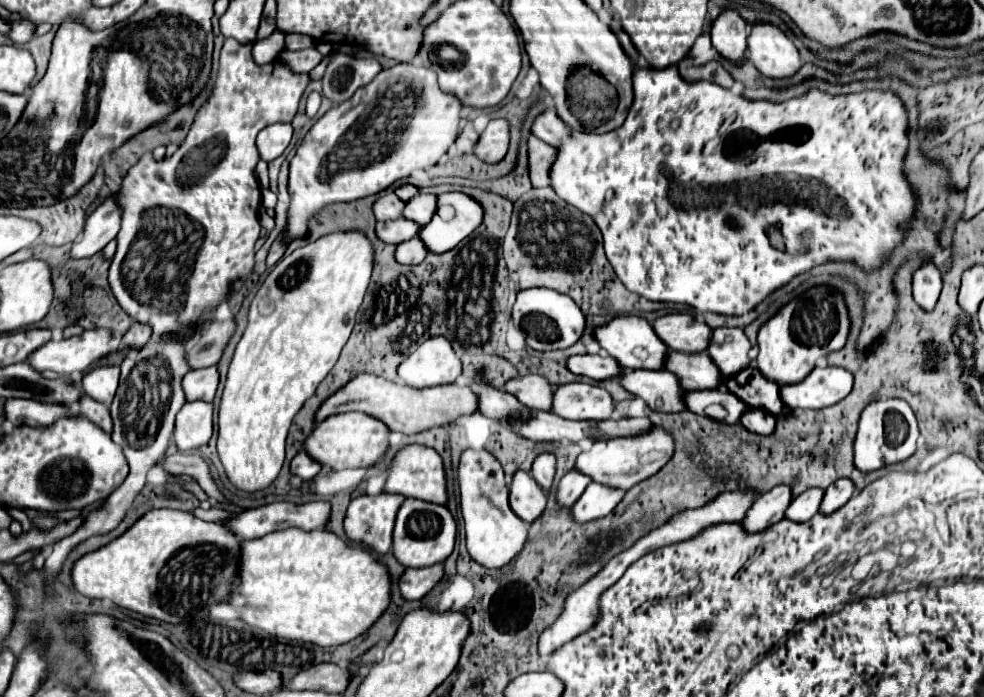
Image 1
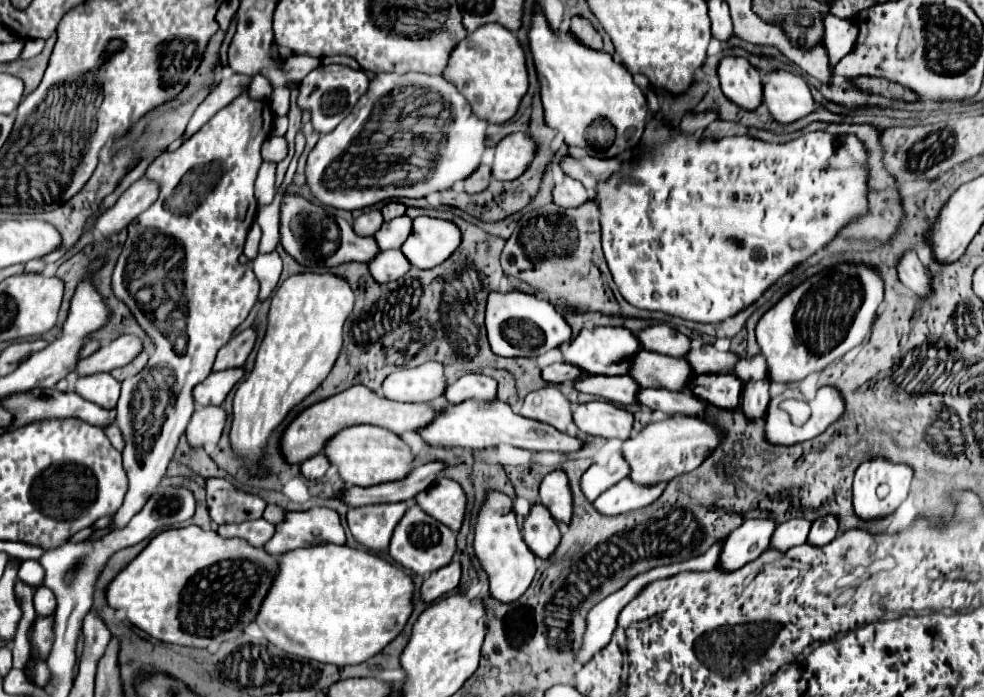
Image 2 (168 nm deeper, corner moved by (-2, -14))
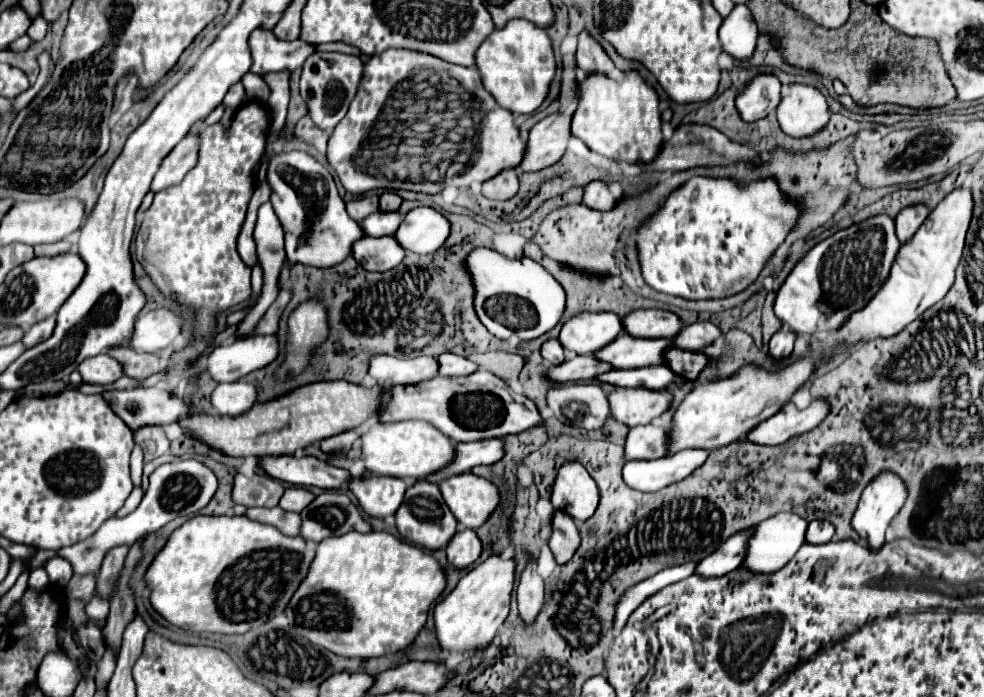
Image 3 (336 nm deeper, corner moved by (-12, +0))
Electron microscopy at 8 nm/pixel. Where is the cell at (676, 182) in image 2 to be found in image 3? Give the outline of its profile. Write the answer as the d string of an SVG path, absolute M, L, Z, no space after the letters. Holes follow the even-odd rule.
M694 177L690 179L686 185L682 185L680 189L676 189L668 201L664 203L664 207L640 229L636 243L638 243L638 251L640 251L640 265L642 265L642 277L644 281L654 287L656 291L668 293L668 295L676 295L676 297L684 297L684 299L724 299L730 295L740 293L742 289L746 289L750 283L754 283L754 279L758 277L758 273L762 271L762 267L766 265L766 259L774 253L774 249L784 241L784 237L790 233L790 229L794 227L798 215L802 211L802 205L794 205L790 203L778 189L774 179L768 181L760 181L760 183L750 183L748 187L738 185L732 179L708 179L708 177Z

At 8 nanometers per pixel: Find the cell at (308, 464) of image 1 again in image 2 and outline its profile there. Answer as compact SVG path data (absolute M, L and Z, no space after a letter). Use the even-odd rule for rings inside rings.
M314 455L310 459L306 459L302 465L300 465L300 473L310 479L310 481L316 481L316 479L322 479L324 473L328 471L330 463L324 455Z

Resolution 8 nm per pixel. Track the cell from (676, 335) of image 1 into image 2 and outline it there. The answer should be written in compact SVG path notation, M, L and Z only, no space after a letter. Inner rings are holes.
M652 325L646 327L644 331L638 333L638 339L644 349L660 353L660 355L670 355L670 357L686 357L690 351L690 339L676 331L670 325Z

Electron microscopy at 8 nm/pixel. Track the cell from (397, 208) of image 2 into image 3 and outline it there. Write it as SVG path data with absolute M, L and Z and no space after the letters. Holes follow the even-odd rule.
M386 191L380 195L380 211L398 211L400 203L402 199L392 191Z

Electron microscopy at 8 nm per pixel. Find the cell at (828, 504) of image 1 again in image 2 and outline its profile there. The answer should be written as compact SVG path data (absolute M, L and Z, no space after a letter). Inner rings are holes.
M826 515L826 517L820 517L820 519L816 519L812 523L812 529L810 529L810 535L808 535L808 543L826 545L836 535L838 535L838 519L834 515Z

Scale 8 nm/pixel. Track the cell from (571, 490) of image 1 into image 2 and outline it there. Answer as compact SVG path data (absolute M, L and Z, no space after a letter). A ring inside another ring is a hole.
M618 451L606 463L592 465L580 479L580 487L582 487L582 493L584 493L586 501L592 503L608 487L612 487L620 479L624 479L628 475L628 471L630 471L630 467L628 467L628 463L622 459L622 455Z

